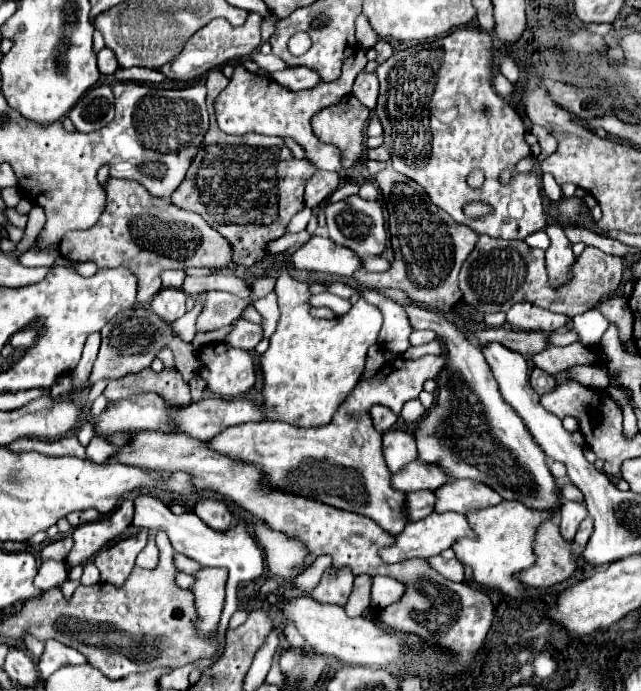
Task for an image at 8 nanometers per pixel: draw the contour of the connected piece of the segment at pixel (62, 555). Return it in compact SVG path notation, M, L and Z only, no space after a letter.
M64 537L60 541L54 541L54 543L44 545L42 551L40 551L40 561L46 563L48 559L52 559L52 561L58 561L58 563L60 561L66 563L66 555L70 553L70 545L72 545L72 539L70 537Z

